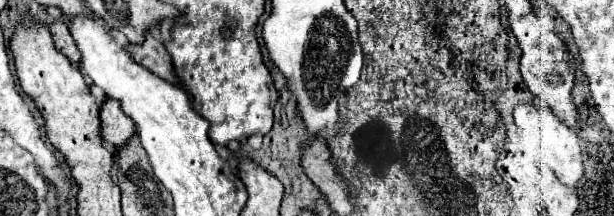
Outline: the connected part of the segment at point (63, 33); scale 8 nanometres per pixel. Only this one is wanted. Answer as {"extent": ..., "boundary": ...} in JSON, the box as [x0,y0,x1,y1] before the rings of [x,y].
{"extent":[50,20,80,64],"boundary":[[[56,20],[50,24],[50,34],[52,34],[52,40],[54,40],[54,46],[70,58],[72,64],[80,64],[80,50],[76,48],[76,42],[72,40],[72,34],[70,34],[70,28],[64,20]]]}

